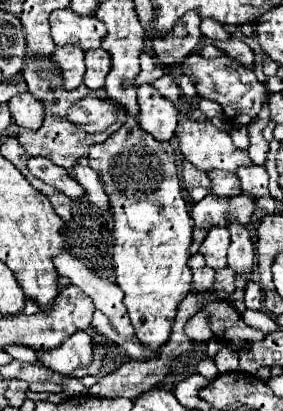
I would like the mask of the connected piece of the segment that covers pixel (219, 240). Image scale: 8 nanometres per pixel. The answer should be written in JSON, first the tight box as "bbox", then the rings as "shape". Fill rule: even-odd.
{"bbox":[200,226,230,270],"shape":[[[216,226],[216,228],[212,228],[206,234],[206,238],[204,238],[202,246],[200,246],[200,254],[206,258],[208,268],[220,270],[220,268],[226,266],[228,244],[230,244],[230,232],[228,232],[228,228]]]}

